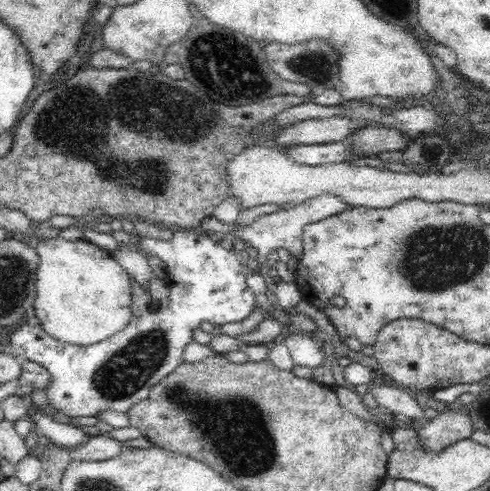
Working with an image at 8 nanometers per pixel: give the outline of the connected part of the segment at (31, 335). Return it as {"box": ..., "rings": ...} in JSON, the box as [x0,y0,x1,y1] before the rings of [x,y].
{"box":[11,229,259,418],"rings":[[[198,229],[176,231],[169,240],[155,239],[139,232],[141,239],[134,244],[150,256],[158,256],[164,262],[163,281],[170,289],[168,308],[158,308],[146,316],[133,316],[131,322],[114,336],[88,346],[75,346],[52,338],[41,326],[23,324],[11,336],[13,354],[17,358],[28,358],[38,362],[50,373],[50,386],[46,391],[48,404],[60,414],[75,418],[77,416],[104,416],[108,409],[128,412],[149,395],[149,390],[168,376],[180,364],[180,354],[184,346],[193,340],[193,331],[200,322],[212,322],[212,326],[242,322],[248,319],[252,310],[259,306],[254,291],[246,283],[247,268],[242,266],[236,255],[217,242],[217,237]]]}

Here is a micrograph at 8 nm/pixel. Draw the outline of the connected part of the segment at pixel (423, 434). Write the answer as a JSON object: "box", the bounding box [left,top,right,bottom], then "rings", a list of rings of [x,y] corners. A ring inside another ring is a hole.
{"box":[417,410,474,452],"rings":[[[451,410],[439,413],[432,420],[425,422],[417,432],[417,437],[421,446],[425,446],[430,452],[442,452],[446,446],[470,437],[474,431],[469,416]]]}

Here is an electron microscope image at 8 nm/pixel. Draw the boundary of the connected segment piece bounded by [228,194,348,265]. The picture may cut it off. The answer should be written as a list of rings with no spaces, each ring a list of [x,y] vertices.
[[[322,194],[322,196],[314,196],[314,198],[295,204],[288,210],[280,209],[271,214],[260,215],[251,225],[236,229],[230,232],[228,236],[250,243],[257,251],[257,259],[260,265],[266,261],[271,250],[276,251],[278,248],[286,248],[291,254],[299,258],[303,252],[302,236],[304,226],[338,214],[344,211],[346,207],[348,207],[348,204],[345,203],[345,200],[333,194]]]

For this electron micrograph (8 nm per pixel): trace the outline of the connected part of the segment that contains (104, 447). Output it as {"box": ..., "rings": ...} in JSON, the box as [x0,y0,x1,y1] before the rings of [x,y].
{"box":[68,434,123,461],"rings":[[[99,434],[88,437],[77,447],[68,448],[68,455],[74,460],[101,461],[118,456],[123,450],[122,442]]]}

